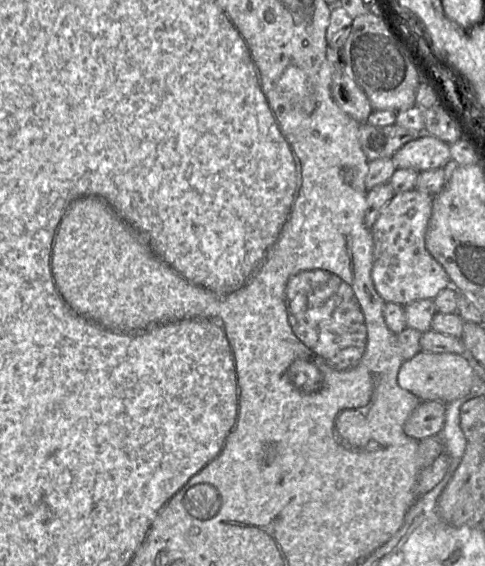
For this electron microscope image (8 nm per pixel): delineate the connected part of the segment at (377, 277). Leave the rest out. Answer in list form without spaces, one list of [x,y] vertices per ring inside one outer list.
[[[417,189],[395,194],[382,209],[371,228],[373,237],[372,280],[380,297],[387,303],[401,306],[422,299],[433,300],[440,291],[451,286],[451,281],[444,268],[431,256],[425,246],[425,234],[432,212],[433,196]]]

